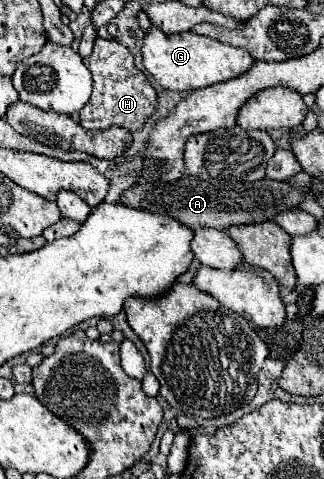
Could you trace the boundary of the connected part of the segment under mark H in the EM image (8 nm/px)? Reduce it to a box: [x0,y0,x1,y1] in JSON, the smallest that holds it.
[81,38,157,132]

